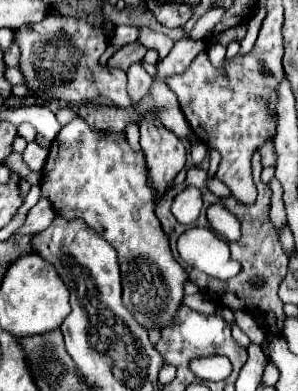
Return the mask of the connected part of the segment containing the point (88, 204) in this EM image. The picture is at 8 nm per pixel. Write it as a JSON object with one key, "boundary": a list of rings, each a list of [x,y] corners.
{"boundary":[[[75,117],[59,131],[59,135],[51,143],[49,157],[43,167],[41,189],[43,197],[53,203],[59,215],[63,215],[65,219],[81,217],[91,229],[99,231],[101,237],[117,251],[123,281],[123,305],[131,311],[135,321],[147,331],[171,325],[185,295],[183,287],[187,281],[187,271],[175,261],[169,249],[169,237],[161,229],[161,223],[155,215],[155,199],[151,189],[147,187],[147,167],[143,155],[135,153],[125,137],[97,135],[81,117]]]}

